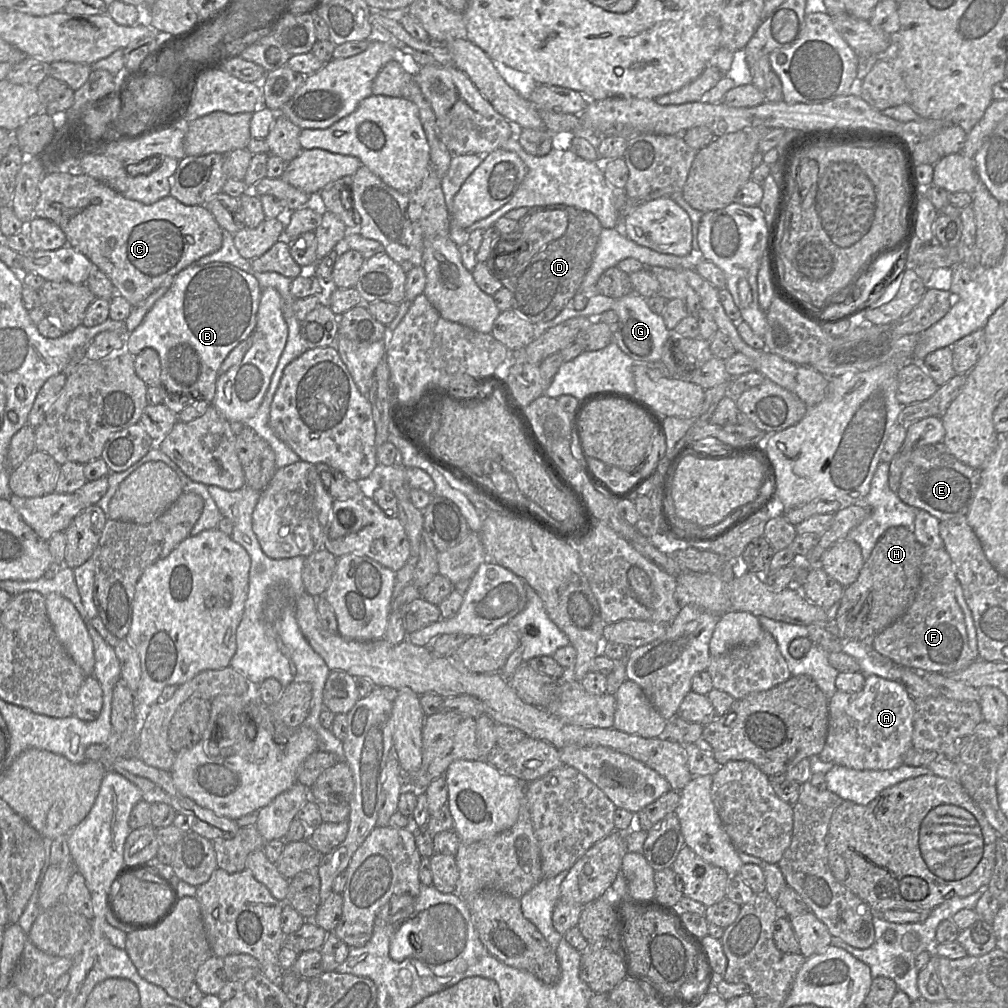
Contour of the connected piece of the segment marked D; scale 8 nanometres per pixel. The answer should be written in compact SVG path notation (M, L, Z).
M552 204L547 206L539 207L527 207L529 208L528 213L517 221L517 227L515 230L509 233L501 234L497 241L495 250L504 250L506 248L506 242L509 240L514 240L515 238L521 238L523 228L526 222L529 220L530 216L539 211L545 210L563 210L566 212L568 217L568 225L565 233L557 240L548 243L544 246L541 251L539 251L527 264L527 266L516 275L511 277L502 277L500 274L499 281L502 285L509 289L512 293L512 309L518 314L522 319L531 322L532 324L548 322L555 318L565 307L569 306L572 298L577 292L581 283L591 266L594 252L599 241L600 234L603 227L598 220L598 218L589 211L579 209L572 206L567 206L564 204Z

